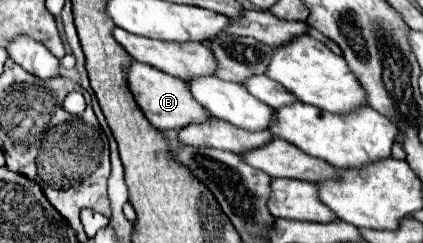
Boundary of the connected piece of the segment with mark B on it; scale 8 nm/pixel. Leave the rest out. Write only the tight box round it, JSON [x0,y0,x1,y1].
[129,62,211,130]

